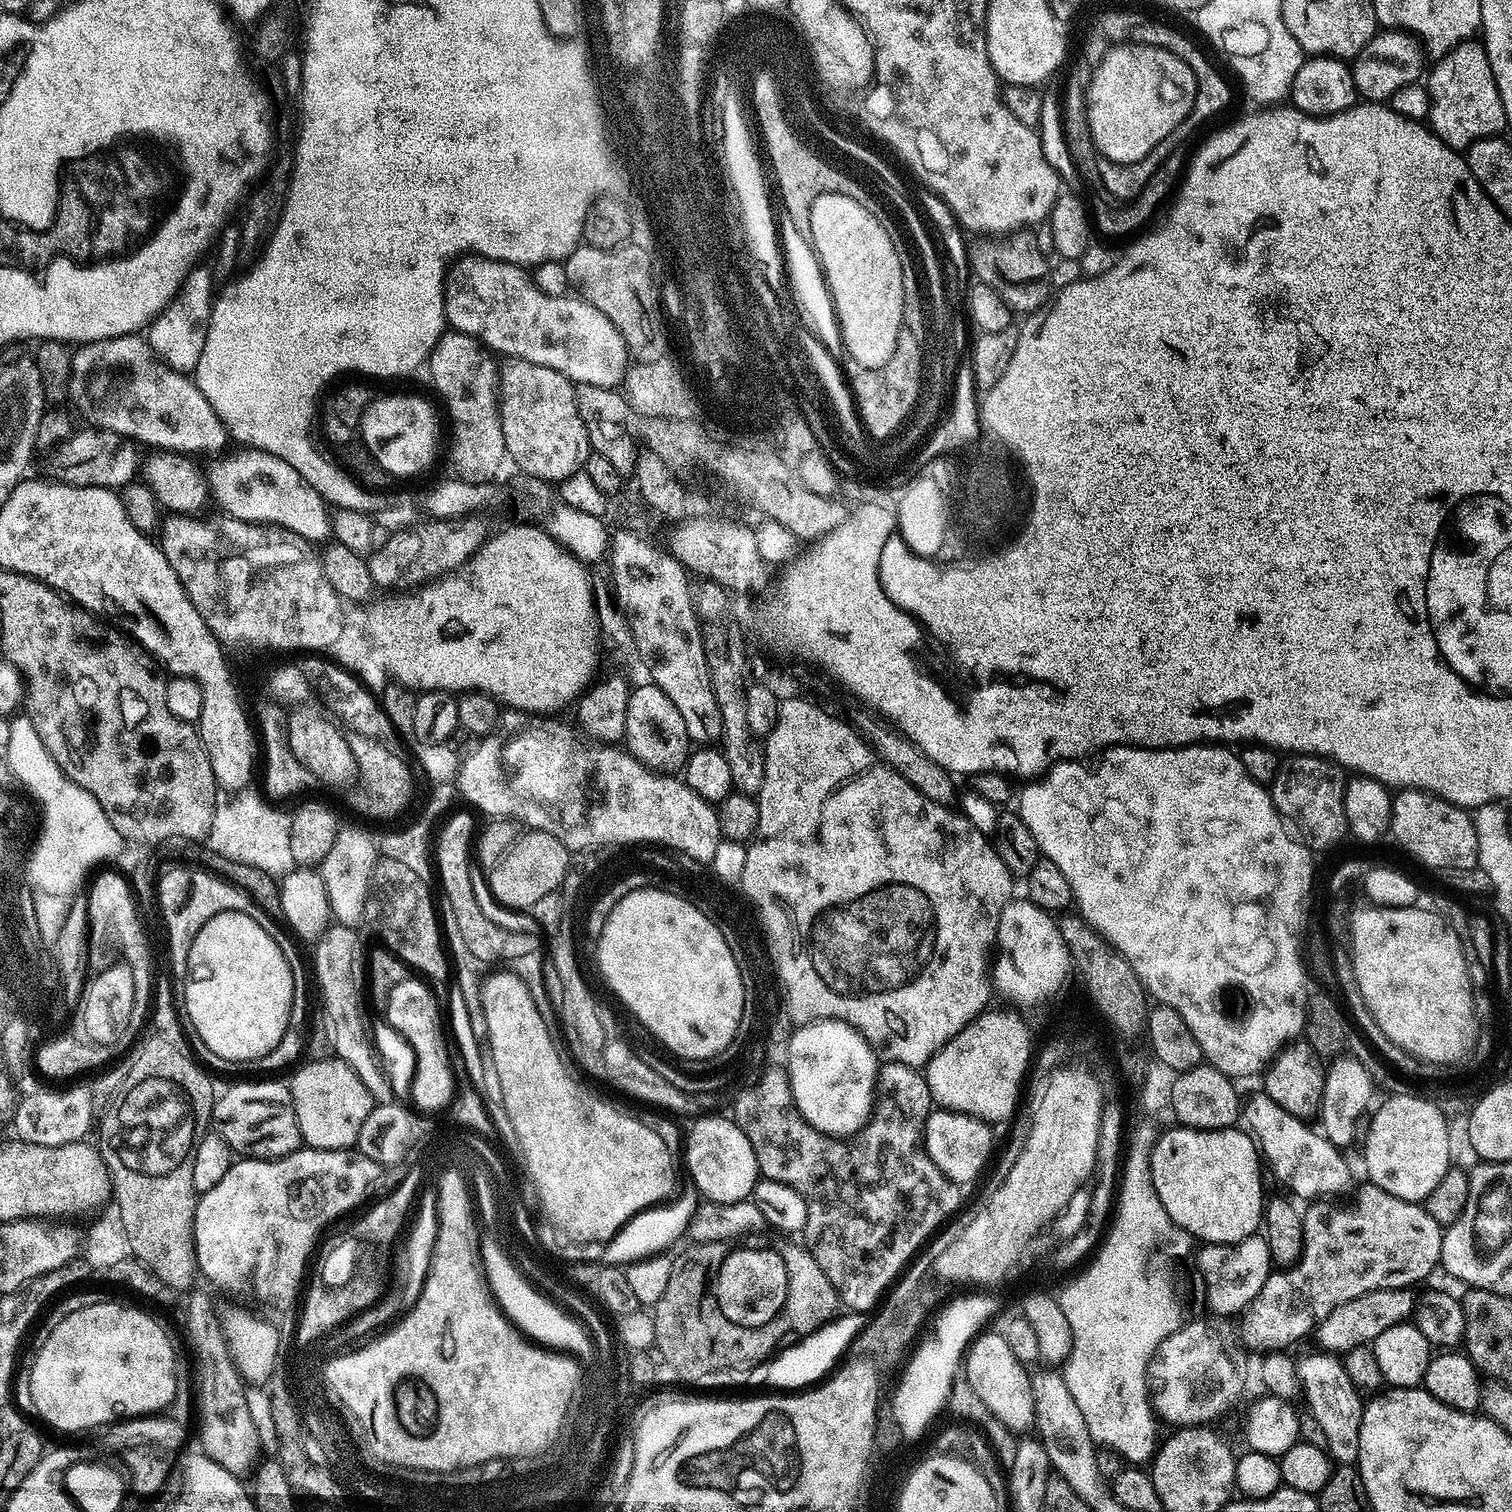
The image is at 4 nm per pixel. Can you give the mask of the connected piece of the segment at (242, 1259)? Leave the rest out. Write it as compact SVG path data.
M301 1146L296 1152L277 1160L237 1159L218 1183L197 1199L194 1238L199 1271L212 1280L244 1280L248 1276L251 1290L258 1291L259 1297L285 1304L296 1301L302 1292L300 1283L304 1280L308 1255L321 1228L338 1219L343 1212L358 1207L380 1172L381 1164L352 1148L322 1150Z

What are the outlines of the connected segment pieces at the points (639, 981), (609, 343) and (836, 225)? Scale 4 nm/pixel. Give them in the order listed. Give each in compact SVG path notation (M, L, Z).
M656 889L635 893L635 897L624 899L624 906L618 910L617 914L610 916L608 928L602 932L602 964L606 966L608 977L614 982L617 991L624 995L626 1003L647 1024L652 1024L654 1030L660 1032L660 1036L664 1036L664 1040L668 1040L668 1044L672 1044L672 1048L676 1048L676 1052L684 1052L684 1056L708 1056L708 1052L716 1052L716 1048L724 1048L724 1044L728 1044L728 1036L732 1036L732 1028L738 1028L736 1020L742 1019L744 1002L743 980L745 974L735 961L737 955L733 952L733 945L730 943L729 937L715 925L711 915L702 910L688 909L688 903L680 904L682 897L674 898L673 895L664 894Z
M464 254L451 261L444 277L444 318L449 329L464 336L473 336L485 349L501 352L501 357L534 362L550 370L558 370L573 385L589 384L615 389L625 379L630 367L628 348L622 334L594 306L572 294L551 296L537 286L535 279L528 276L519 264L507 264L485 256Z
M821 196L814 199L813 208L806 218L806 232L820 259L832 304L836 307L844 352L862 366L881 368L890 362L898 334L904 327L903 289L887 239L882 238L879 225L863 209L855 209L852 200Z

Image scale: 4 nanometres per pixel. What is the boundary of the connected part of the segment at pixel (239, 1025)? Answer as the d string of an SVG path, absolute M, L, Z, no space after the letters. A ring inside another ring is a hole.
M241 912L210 918L189 950L182 1001L202 1042L220 1058L243 1062L270 1054L287 1030L294 978L278 942Z

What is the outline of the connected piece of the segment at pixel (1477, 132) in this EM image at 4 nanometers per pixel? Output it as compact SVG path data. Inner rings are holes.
M1463 40L1446 55L1435 61L1432 73L1427 73L1426 87L1430 96L1427 123L1446 146L1466 150L1482 138L1500 136L1509 127L1506 110L1494 82L1494 70L1483 43Z

